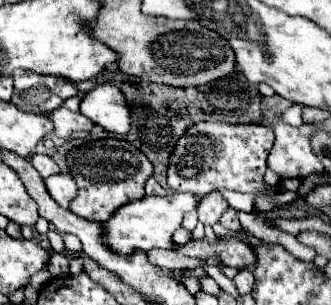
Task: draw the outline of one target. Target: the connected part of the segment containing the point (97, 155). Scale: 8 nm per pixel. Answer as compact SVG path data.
M119 139L89 141L67 155L67 165L79 187L79 193L71 201L69 209L83 219L95 219L101 223L107 221L119 209L119 205L141 199L145 195L145 181L153 173L153 165L147 161L147 157L143 157L133 145Z

